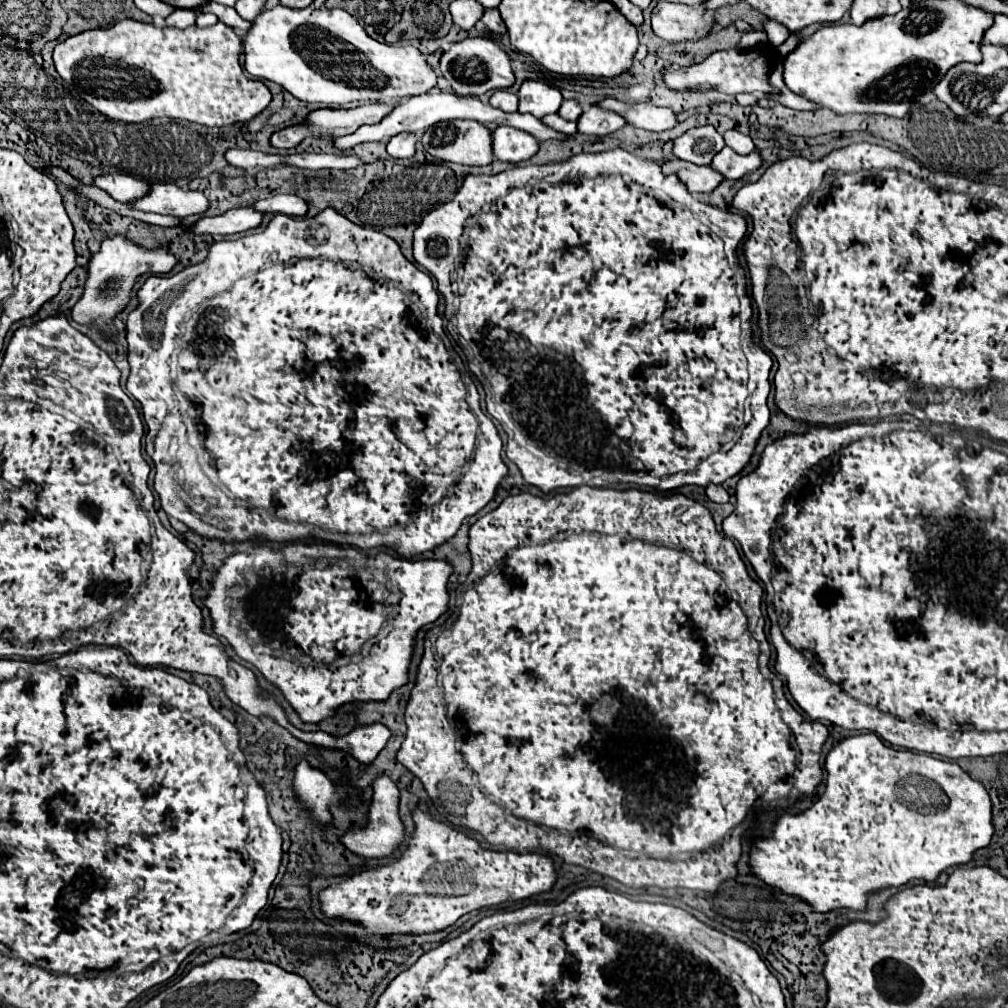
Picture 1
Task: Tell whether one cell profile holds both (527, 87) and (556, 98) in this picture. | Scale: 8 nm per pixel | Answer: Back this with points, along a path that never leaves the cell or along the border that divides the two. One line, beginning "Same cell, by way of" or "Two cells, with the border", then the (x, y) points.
Same cell, by way of (541, 93)

